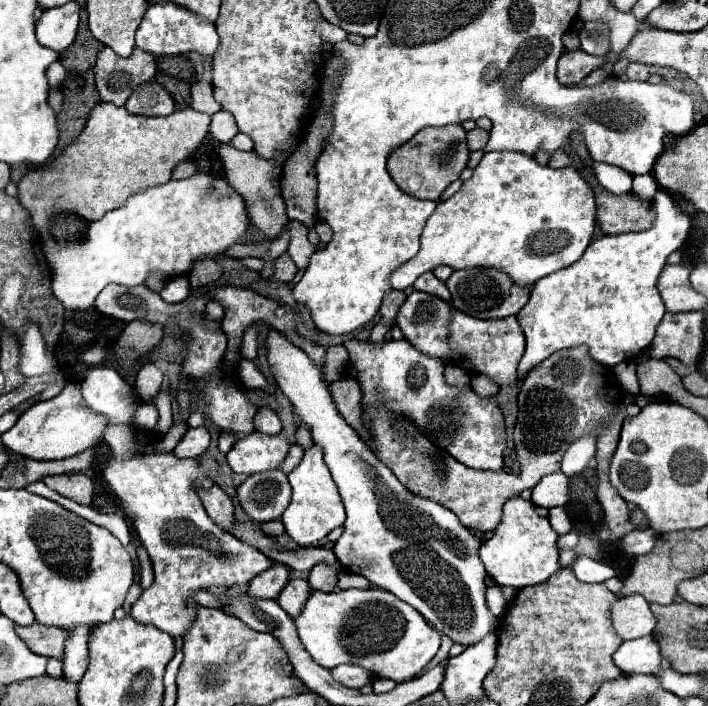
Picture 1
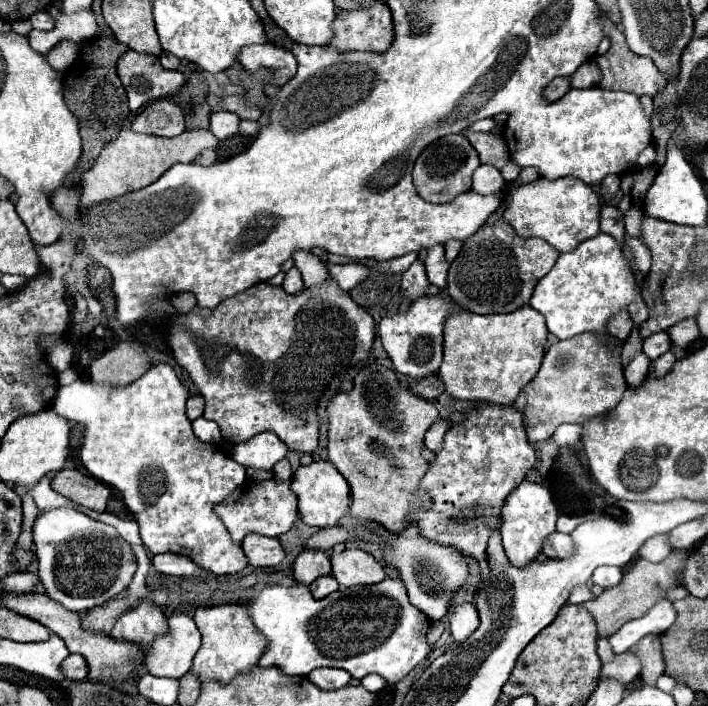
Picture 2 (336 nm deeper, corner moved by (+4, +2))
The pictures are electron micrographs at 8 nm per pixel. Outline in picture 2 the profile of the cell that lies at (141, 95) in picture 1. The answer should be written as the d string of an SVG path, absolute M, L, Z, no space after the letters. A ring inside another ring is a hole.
M157 99L141 109L131 129L137 133L175 137L185 131L183 111L171 99Z

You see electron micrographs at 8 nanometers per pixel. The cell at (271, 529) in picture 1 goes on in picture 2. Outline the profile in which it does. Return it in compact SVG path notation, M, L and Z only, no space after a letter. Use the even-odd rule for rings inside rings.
M245 481L237 491L233 491L223 503L215 507L217 515L229 529L235 543L241 543L241 539L247 533L259 533L267 537L279 537L287 533L297 517L297 497L289 489L291 481Z

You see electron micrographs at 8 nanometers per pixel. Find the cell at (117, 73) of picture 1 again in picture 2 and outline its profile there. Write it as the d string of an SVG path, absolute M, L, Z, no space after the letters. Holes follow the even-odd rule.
M127 51L117 61L117 75L127 91L129 109L135 113L153 99L177 93L185 77L179 71L163 69L159 57Z

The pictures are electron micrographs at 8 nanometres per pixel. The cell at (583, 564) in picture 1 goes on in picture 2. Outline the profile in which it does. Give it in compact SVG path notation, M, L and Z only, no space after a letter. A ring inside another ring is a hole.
M597 567L597 571L593 571L591 581L595 585L601 585L607 589L607 587L617 585L621 581L621 577L623 577L623 573L619 567Z

